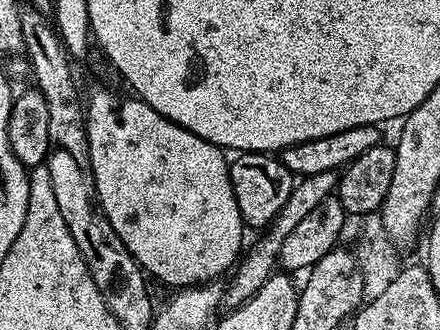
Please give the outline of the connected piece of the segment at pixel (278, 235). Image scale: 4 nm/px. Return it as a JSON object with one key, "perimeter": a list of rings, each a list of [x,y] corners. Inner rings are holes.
{"perimeter":[[[322,172],[321,174],[301,178],[295,182],[292,187],[289,199],[283,204],[282,211],[271,222],[261,239],[258,240],[254,247],[237,262],[234,272],[231,274],[230,283],[227,282],[221,306],[228,311],[234,310],[241,306],[242,303],[248,302],[257,293],[258,288],[266,283],[272,273],[275,272],[282,243],[286,241],[287,235],[294,231],[294,227],[310,213],[314,208],[322,203],[322,199],[331,196],[339,185],[339,174],[337,172]]]}

